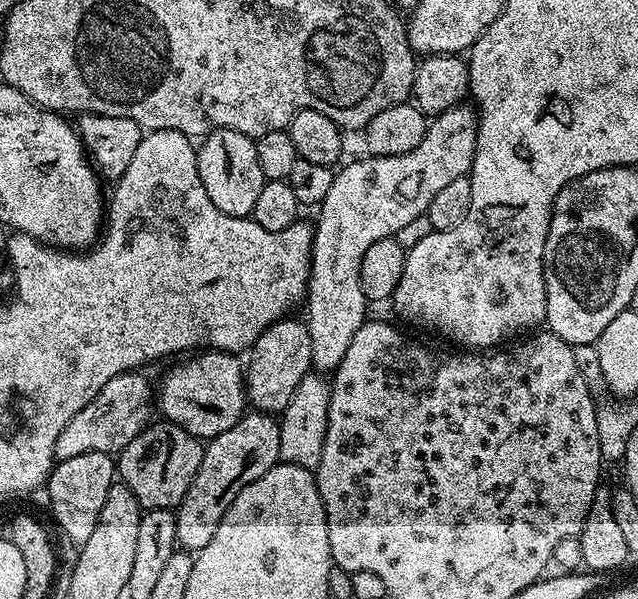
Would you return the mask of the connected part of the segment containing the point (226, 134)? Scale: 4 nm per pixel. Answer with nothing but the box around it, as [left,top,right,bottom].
[197,130,267,217]

